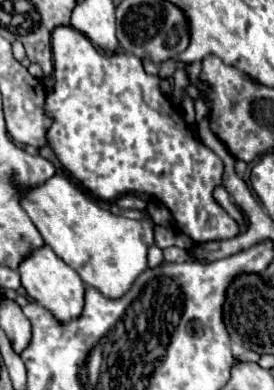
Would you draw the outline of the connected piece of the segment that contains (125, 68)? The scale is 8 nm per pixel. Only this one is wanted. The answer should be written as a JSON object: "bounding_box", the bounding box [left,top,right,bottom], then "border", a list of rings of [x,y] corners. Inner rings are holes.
{"bounding_box":[44,27,240,243],"border":[[[60,27],[52,35],[52,59],[56,79],[52,93],[44,101],[44,111],[52,119],[46,139],[76,181],[106,201],[114,201],[120,195],[134,191],[152,193],[166,209],[170,209],[176,229],[196,243],[230,239],[240,233],[238,223],[214,199],[214,189],[222,185],[224,177],[222,159],[194,137],[180,111],[162,95],[160,79],[148,75],[136,55],[100,55],[84,33],[72,27]]]}

